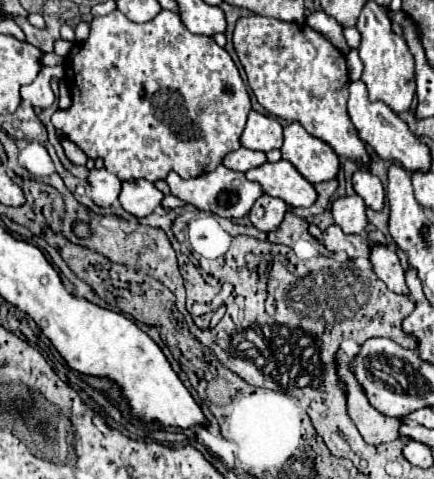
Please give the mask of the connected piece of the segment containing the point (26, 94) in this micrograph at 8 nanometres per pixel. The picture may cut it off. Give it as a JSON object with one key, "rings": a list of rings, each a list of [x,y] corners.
{"rings":[[[51,66],[51,68],[41,68],[41,74],[29,84],[21,88],[23,100],[31,102],[35,108],[49,108],[55,102],[55,94],[51,90],[51,78],[63,74],[63,66]]]}

